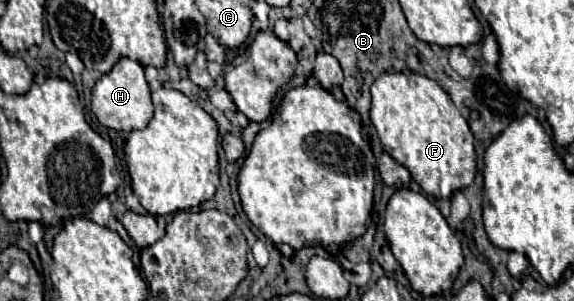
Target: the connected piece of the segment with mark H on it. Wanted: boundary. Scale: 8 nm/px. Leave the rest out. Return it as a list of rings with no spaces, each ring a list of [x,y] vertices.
[[[120,59],[110,73],[102,75],[92,89],[92,113],[96,119],[116,131],[134,131],[144,129],[152,119],[152,101],[150,87],[144,79],[144,67],[132,59]]]

